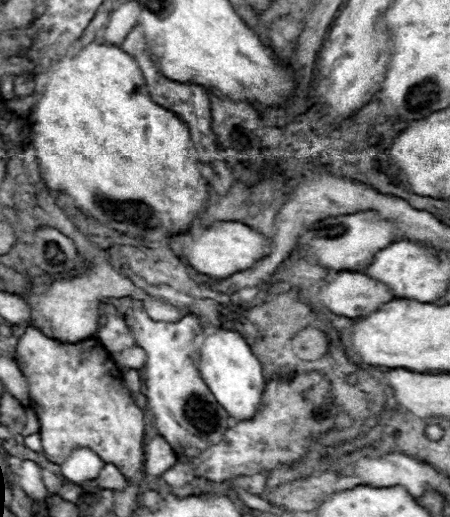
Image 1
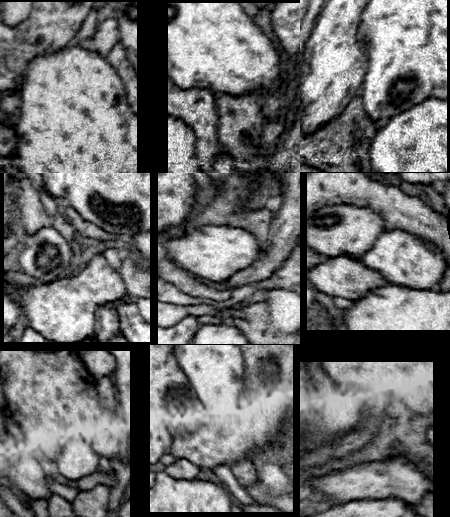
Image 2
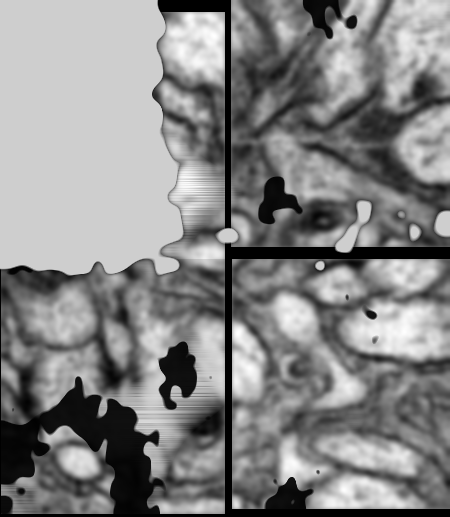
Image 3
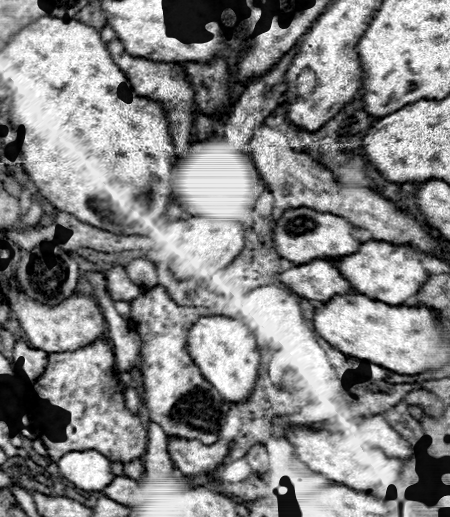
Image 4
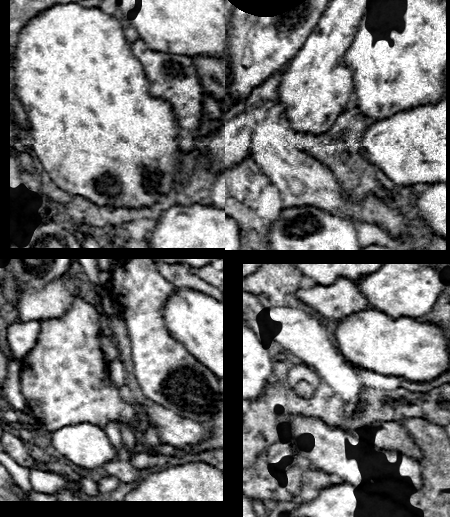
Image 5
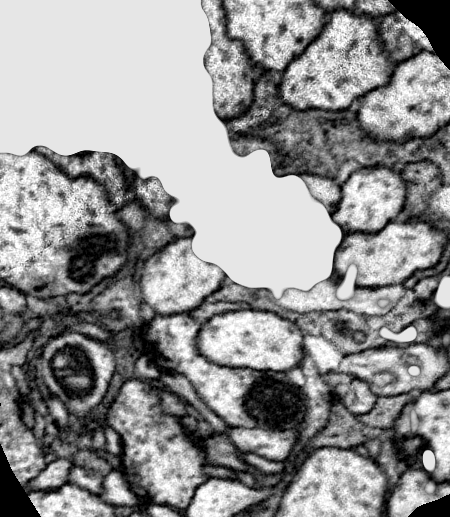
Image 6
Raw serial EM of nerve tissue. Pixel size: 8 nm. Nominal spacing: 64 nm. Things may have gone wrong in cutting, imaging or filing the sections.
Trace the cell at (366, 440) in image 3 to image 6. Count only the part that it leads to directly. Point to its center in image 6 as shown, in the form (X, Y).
(389, 372)

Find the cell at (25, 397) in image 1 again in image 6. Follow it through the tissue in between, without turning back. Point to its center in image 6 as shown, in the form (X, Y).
(56, 474)

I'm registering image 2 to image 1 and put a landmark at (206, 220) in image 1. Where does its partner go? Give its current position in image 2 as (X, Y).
(201, 225)

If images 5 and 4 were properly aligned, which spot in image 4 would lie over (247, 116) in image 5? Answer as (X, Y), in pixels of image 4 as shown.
(244, 115)

